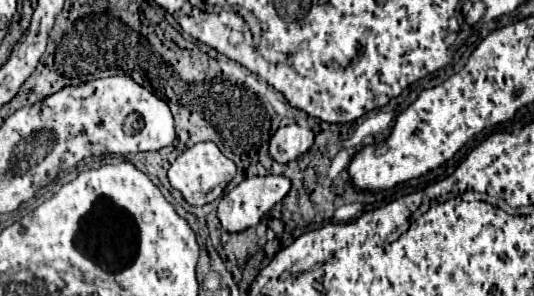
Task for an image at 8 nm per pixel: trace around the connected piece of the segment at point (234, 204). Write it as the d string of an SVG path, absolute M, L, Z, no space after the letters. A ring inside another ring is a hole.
M254 176L240 182L232 192L228 192L218 204L218 220L222 220L222 230L226 232L242 232L250 226L256 226L260 218L272 210L276 202L280 202L292 188L292 182L286 176Z

